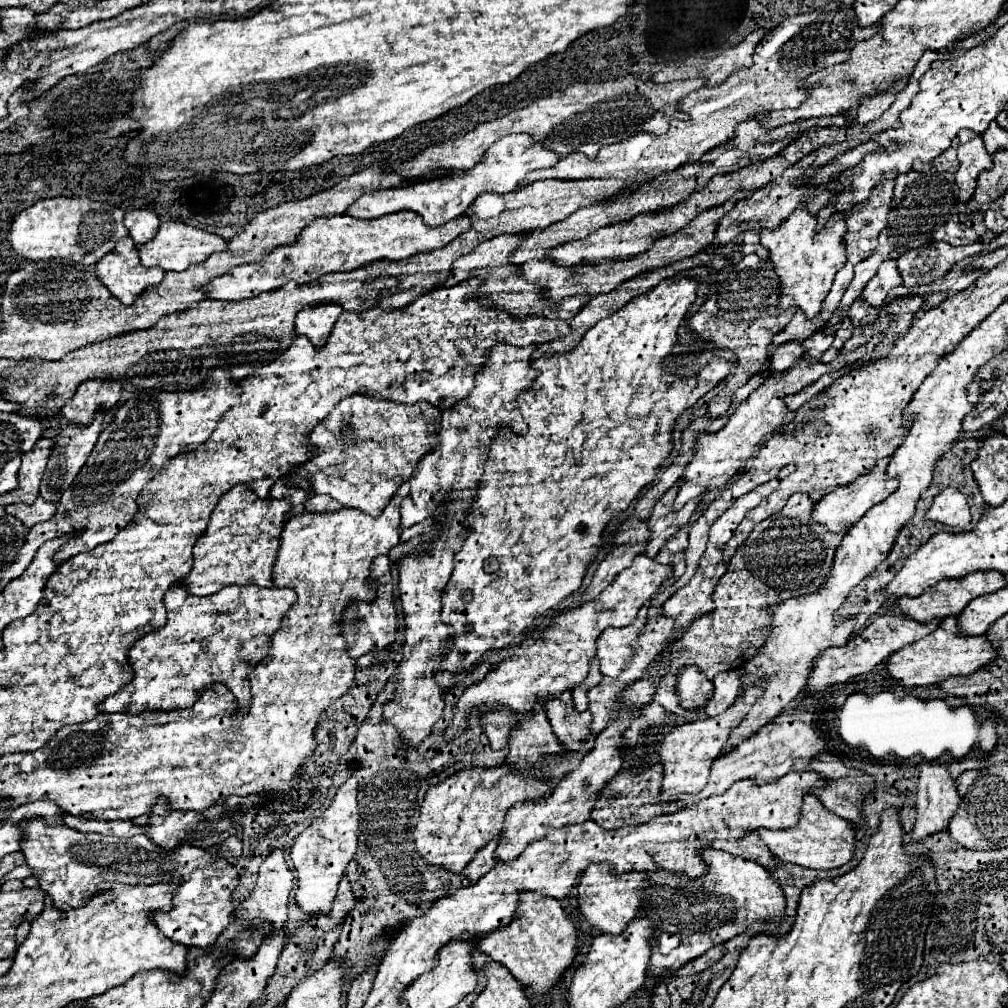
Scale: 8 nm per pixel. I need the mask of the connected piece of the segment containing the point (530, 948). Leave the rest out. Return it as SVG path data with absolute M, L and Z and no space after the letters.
M522 892L516 920L512 920L510 926L486 934L478 942L478 950L488 954L494 962L506 966L524 988L530 988L534 994L544 994L552 990L572 968L578 954L578 936L574 922L556 898L536 892Z

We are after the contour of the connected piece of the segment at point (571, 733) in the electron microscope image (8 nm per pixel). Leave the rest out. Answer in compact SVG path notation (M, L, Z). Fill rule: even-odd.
M570 692L556 698L556 702L548 702L546 714L558 742L566 752L588 754L594 748L594 740L598 734L592 730L592 714L576 712Z

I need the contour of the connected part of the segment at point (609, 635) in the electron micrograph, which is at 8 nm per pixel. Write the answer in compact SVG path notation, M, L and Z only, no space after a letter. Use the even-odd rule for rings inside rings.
M645 603L636 620L630 626L624 628L606 628L598 640L596 640L596 658L600 660L600 672L604 676L612 676L616 678L622 668L630 662L632 658L632 640L638 638L640 630L644 628L646 622L646 612L649 610L649 603Z

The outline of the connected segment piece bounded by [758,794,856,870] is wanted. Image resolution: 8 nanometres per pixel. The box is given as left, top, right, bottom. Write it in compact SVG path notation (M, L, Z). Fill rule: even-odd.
M814 794L804 798L804 810L800 812L800 822L792 830L758 830L758 836L780 860L812 870L834 870L848 864L854 858L854 842L856 842L854 826L848 820L832 814Z

